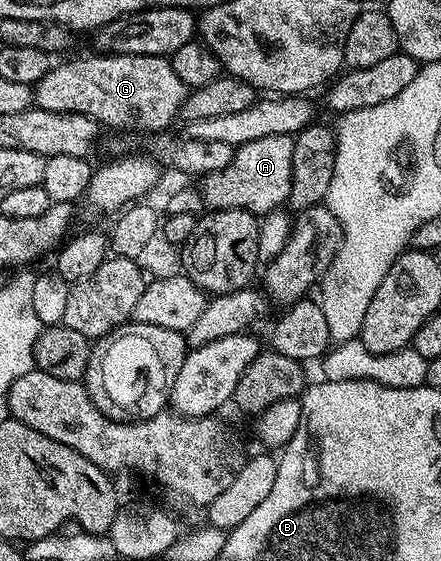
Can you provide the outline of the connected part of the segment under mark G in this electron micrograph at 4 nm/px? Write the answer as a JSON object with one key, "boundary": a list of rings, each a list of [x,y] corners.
{"boundary":[[[107,53],[97,57],[77,57],[74,61],[54,64],[43,79],[33,86],[33,105],[43,111],[78,113],[87,115],[98,126],[110,125],[113,129],[134,129],[137,133],[156,135],[170,128],[173,120],[181,117],[181,108],[187,96],[187,86],[179,75],[175,75],[173,62],[169,57],[155,55],[127,55]]]}

